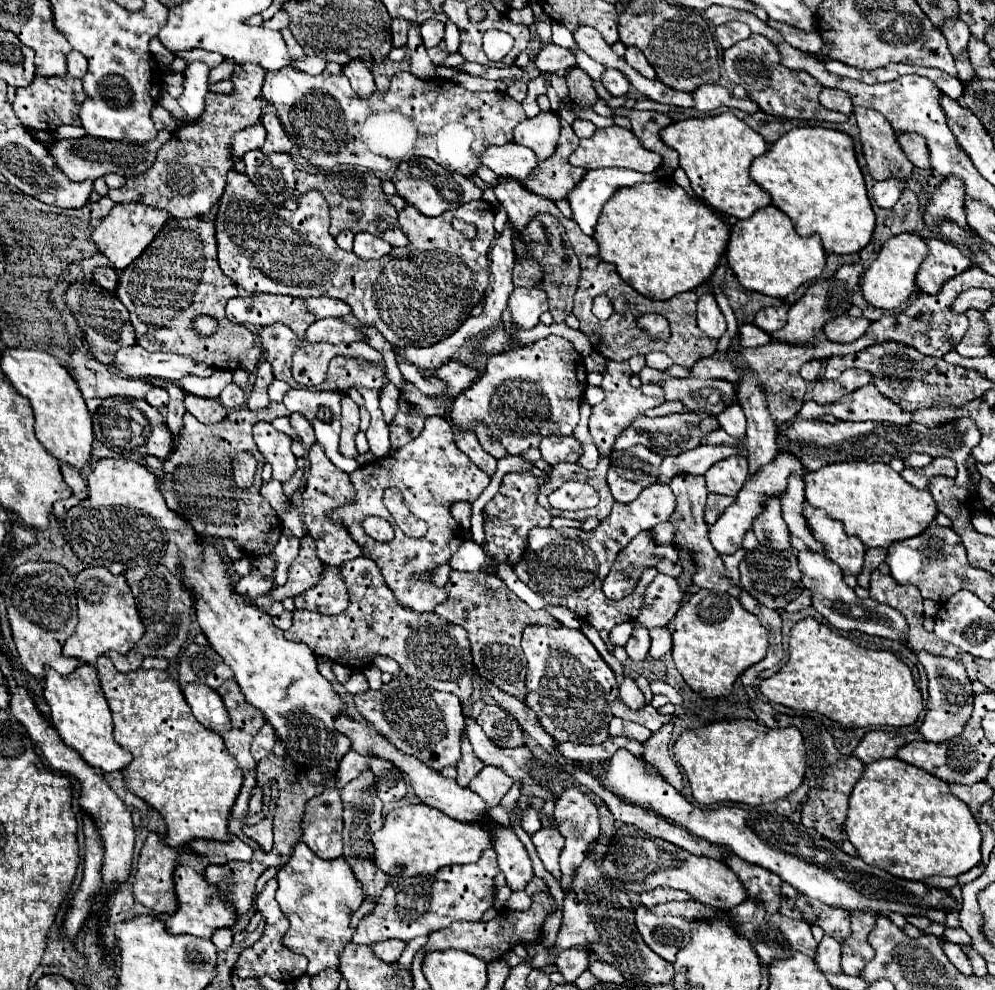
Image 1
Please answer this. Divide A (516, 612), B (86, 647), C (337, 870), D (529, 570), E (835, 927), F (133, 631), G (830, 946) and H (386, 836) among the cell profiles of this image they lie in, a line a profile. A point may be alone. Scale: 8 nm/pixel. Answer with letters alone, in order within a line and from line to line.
A
B F
C
D
E
G
H

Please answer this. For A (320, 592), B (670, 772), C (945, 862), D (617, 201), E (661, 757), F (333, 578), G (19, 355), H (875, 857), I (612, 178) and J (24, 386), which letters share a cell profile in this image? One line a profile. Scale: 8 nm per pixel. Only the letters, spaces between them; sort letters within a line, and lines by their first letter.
A F
B E
C H
D
G J
I

